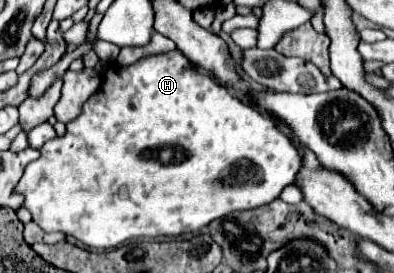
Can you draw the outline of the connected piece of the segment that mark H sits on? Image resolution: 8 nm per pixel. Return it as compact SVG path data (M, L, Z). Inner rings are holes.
M178 49L168 51L168 53L158 53L158 55L146 55L138 59L132 65L118 65L110 63L102 75L100 87L94 91L94 95L88 97L88 101L82 105L82 111L76 119L66 123L66 133L62 137L54 137L40 149L38 161L32 161L26 165L24 175L20 183L16 185L16 193L24 197L24 209L32 213L32 221L40 225L46 233L62 231L66 235L76 237L84 245L97 250L112 250L124 245L134 237L176 237L182 233L197 234L206 227L210 221L224 217L232 211L242 211L242 209L254 209L260 205L270 203L280 195L280 191L296 183L296 173L300 169L300 153L294 147L294 143L276 129L272 119L260 115L256 109L250 105L244 105L240 99L236 99L226 87L216 85L208 73L200 69L192 69L192 63L188 57L184 57ZM158 149L172 149L174 153L184 153L184 155L170 155L160 161L158 155L154 155Z

